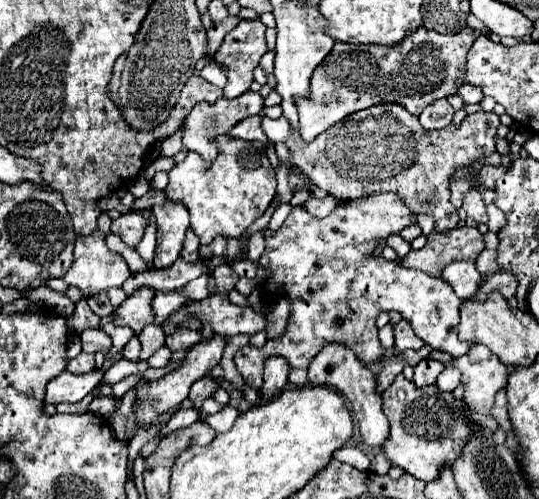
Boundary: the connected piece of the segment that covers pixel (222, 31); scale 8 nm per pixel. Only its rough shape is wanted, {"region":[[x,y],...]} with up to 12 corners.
{"region":[[227,16],[223,22],[207,30],[207,56],[214,56],[225,34],[237,24],[237,16]]}

